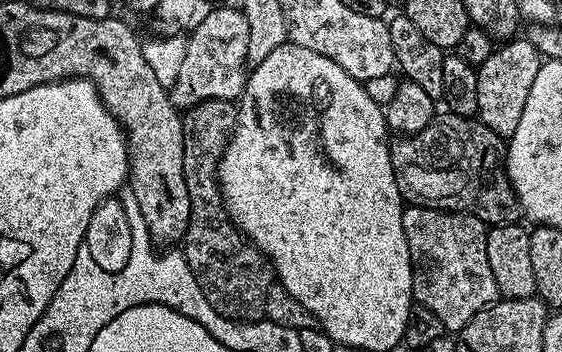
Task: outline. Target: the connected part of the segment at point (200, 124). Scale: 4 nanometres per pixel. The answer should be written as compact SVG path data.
M201 101L191 109L182 113L184 127L184 183L188 183L188 199L190 200L190 218L184 238L184 256L192 275L196 275L196 283L204 291L208 303L217 313L225 315L234 321L258 321L264 317L268 289L276 284L276 274L273 265L261 251L258 250L242 234L242 230L230 220L230 212L222 202L222 186L218 184L218 160L224 155L226 144L234 132L238 122L238 105L234 101Z

